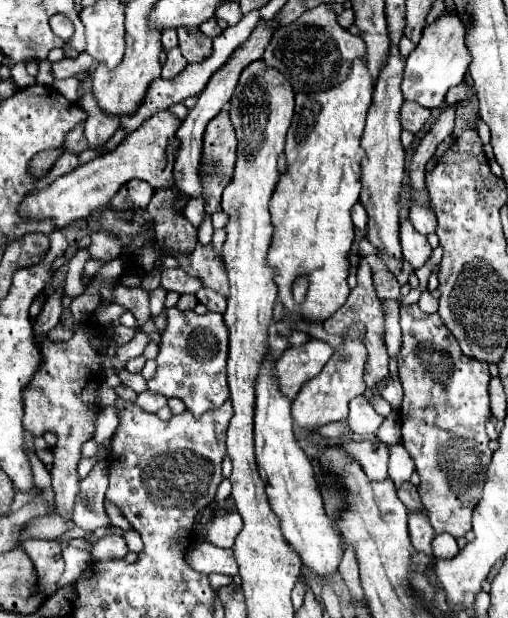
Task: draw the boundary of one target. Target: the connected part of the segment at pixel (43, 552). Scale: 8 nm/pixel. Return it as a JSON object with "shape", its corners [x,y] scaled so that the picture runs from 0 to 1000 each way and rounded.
{"shape":[[[53,875],[45,882],[49,895],[61,901],[73,921],[73,943],[89,963],[104,963],[116,953],[116,937],[128,924],[128,911],[120,901],[120,882],[112,875]]]}

